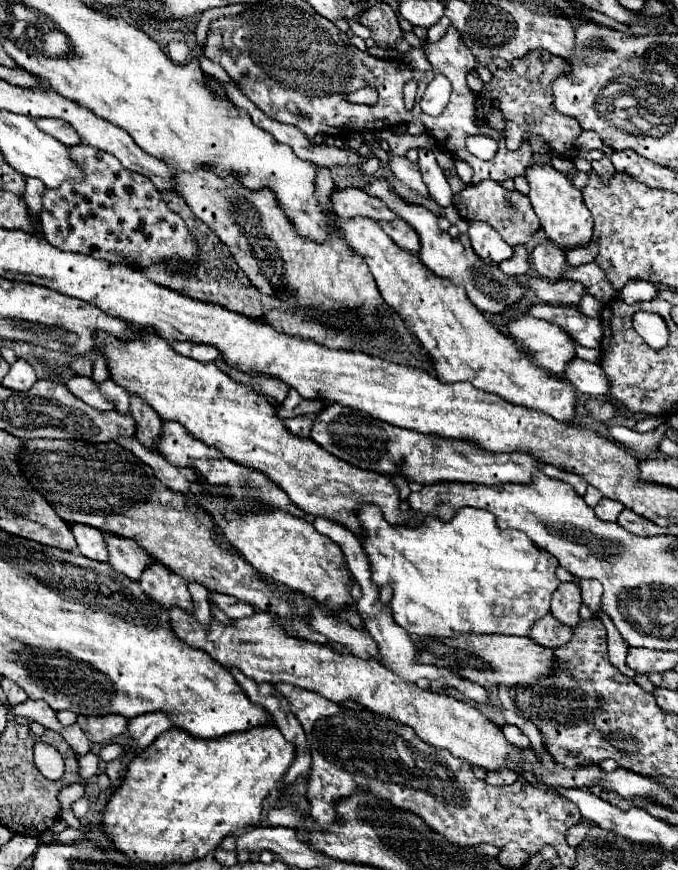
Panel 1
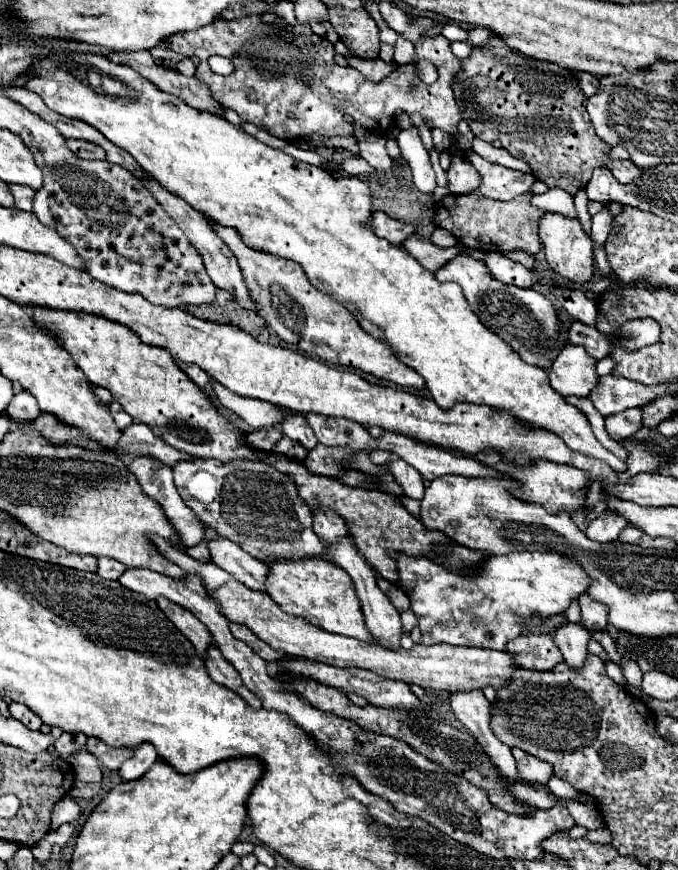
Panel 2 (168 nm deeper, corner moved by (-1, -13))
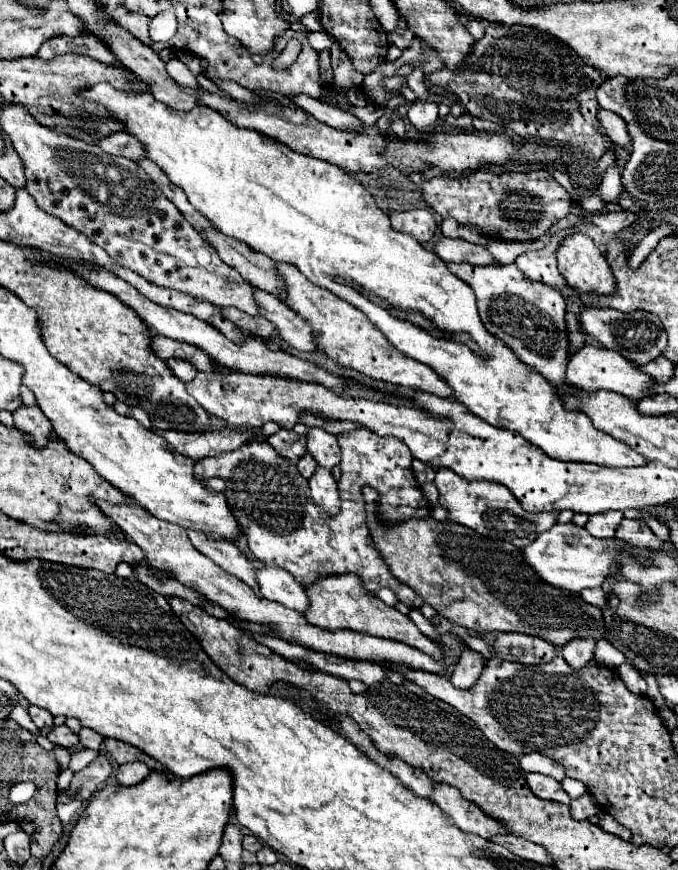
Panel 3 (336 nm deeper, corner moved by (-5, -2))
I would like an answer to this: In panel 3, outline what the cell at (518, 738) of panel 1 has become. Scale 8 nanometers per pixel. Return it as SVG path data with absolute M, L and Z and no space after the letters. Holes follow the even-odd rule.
M525 753L519 757L519 765L523 771L529 773L541 773L541 775L549 775L557 781L563 781L565 777L565 767L553 759L549 759L547 755L541 753Z

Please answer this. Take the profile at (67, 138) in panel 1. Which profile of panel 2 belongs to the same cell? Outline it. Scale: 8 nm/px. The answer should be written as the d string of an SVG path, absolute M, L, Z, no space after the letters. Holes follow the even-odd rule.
M67 140L71 152L75 152L79 158L85 158L85 160L105 160L105 150L101 146L95 146L91 142L85 142L85 140Z

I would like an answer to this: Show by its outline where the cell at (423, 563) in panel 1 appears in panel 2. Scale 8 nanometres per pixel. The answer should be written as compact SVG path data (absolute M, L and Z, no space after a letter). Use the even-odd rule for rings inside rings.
M513 552L505 556L489 556L483 562L483 568L475 574L459 576L451 574L445 568L437 566L427 558L409 558L403 554L397 556L397 568L401 584L409 590L411 610L419 618L421 644L453 644L453 646L483 646L491 650L503 650L505 644L519 634L523 634L523 624L531 616L553 616L563 614L573 600L587 592L591 584L589 574L573 558L555 552Z

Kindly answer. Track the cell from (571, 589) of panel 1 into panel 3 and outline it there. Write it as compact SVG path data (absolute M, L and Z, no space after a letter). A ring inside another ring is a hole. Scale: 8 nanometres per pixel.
M571 639L561 647L563 659L575 669L585 667L593 659L593 651L595 651L595 639Z

